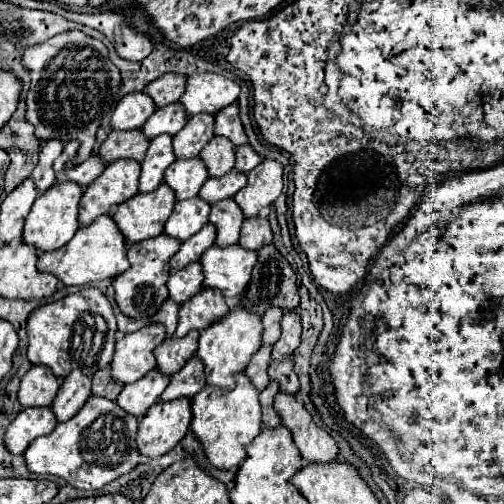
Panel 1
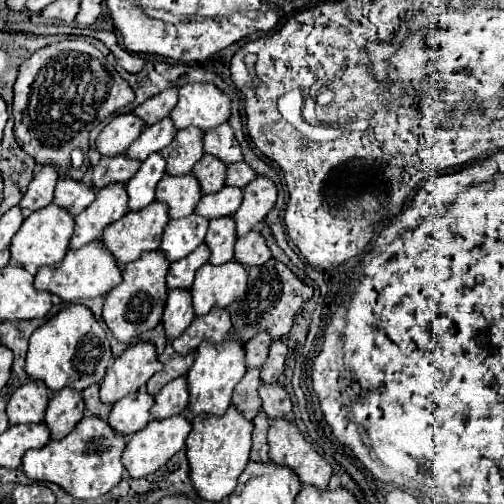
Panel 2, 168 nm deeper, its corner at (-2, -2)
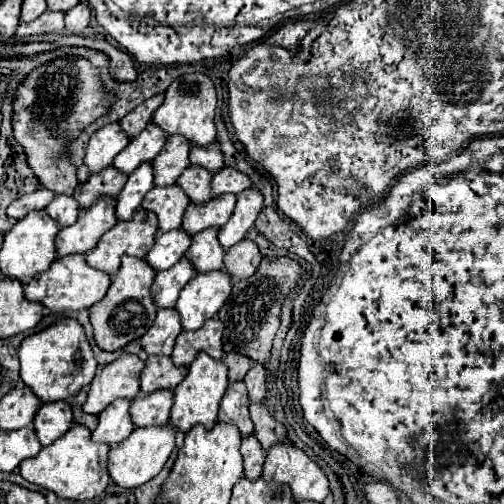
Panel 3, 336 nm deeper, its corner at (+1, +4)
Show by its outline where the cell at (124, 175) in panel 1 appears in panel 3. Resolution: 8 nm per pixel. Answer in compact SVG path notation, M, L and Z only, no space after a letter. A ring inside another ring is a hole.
M101 196L97 198L97 202L93 202L93 206L81 210L77 222L61 228L61 232L57 234L57 254L67 256L73 252L89 252L97 244L97 240L117 224L115 206L115 198Z

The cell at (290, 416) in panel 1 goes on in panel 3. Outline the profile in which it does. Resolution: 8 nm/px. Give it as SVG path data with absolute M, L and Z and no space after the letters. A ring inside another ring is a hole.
M277 442L265 450L263 478L269 484L289 484L295 502L323 502L329 494L329 480L301 448L291 442Z

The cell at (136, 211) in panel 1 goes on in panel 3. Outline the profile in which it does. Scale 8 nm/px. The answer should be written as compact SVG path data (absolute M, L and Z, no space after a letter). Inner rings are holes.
M139 208L131 220L115 224L105 232L97 246L85 254L85 260L107 274L115 274L119 268L119 258L123 254L145 258L149 248L153 248L155 234L159 230L157 216L153 212Z

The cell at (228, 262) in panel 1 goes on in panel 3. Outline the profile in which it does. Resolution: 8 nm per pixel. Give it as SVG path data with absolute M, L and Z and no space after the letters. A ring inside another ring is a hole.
M213 270L195 274L189 284L181 290L177 310L185 330L197 330L205 320L213 318L225 304L233 288L233 278L225 270Z

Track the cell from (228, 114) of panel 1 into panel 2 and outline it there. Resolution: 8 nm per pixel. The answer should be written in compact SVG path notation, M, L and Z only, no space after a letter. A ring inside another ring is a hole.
M224 122L216 130L204 134L204 154L212 154L226 164L234 164L234 162L242 160L240 144L236 142L234 132L228 126L228 122Z

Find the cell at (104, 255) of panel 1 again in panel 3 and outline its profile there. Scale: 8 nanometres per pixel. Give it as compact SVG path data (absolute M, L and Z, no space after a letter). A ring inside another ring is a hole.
M69 254L63 258L57 258L47 272L41 272L33 276L33 280L25 288L25 298L31 302L45 304L51 312L73 312L81 308L91 308L97 300L101 300L111 286L109 274L91 268L85 260L85 254Z

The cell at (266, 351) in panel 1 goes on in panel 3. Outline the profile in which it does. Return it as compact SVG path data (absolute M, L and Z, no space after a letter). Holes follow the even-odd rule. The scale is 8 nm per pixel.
M243 380L227 386L219 406L219 422L235 424L241 430L241 436L249 436L253 432L253 422L249 418L249 396Z

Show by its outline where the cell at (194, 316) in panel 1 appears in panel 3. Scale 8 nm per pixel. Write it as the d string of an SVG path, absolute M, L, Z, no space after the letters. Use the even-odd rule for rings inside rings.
M209 318L209 320L205 320L205 324L199 330L183 330L177 336L171 358L175 360L177 366L181 366L181 364L189 366L195 360L197 352L201 352L201 350L209 352L213 358L221 358L221 354L223 354L221 336L223 336L221 320Z

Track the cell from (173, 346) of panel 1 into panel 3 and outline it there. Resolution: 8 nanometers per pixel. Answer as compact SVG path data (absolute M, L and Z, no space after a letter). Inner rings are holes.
M149 356L141 372L141 392L151 394L161 388L173 390L187 376L185 366L175 366L169 356Z

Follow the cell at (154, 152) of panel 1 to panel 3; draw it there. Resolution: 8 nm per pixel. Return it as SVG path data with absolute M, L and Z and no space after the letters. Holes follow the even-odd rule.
M145 162L137 170L131 172L127 184L117 196L117 218L129 220L133 218L133 212L141 206L141 200L145 194L153 188L153 164Z

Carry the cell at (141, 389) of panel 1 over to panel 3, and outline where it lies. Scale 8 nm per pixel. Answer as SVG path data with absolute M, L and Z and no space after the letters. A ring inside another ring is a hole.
M127 398L109 404L109 408L105 408L105 412L99 414L99 424L93 430L93 440L105 442L109 446L125 440L135 430L135 424L129 416L129 408L131 408L131 400Z

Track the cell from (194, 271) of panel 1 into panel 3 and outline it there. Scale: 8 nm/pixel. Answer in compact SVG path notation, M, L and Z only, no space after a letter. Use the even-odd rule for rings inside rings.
M159 308L153 326L141 336L143 348L149 354L171 354L175 346L175 338L181 334L181 316L177 308Z

